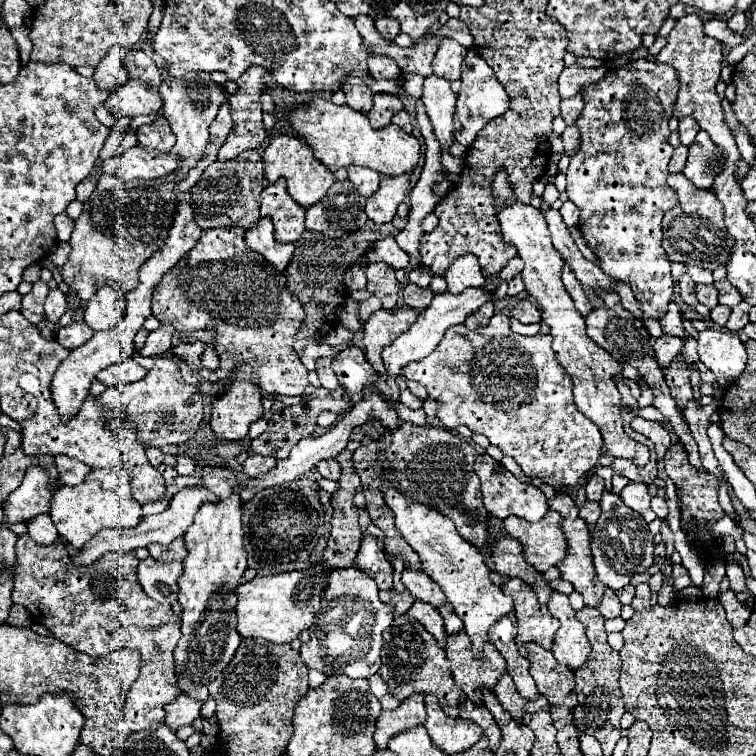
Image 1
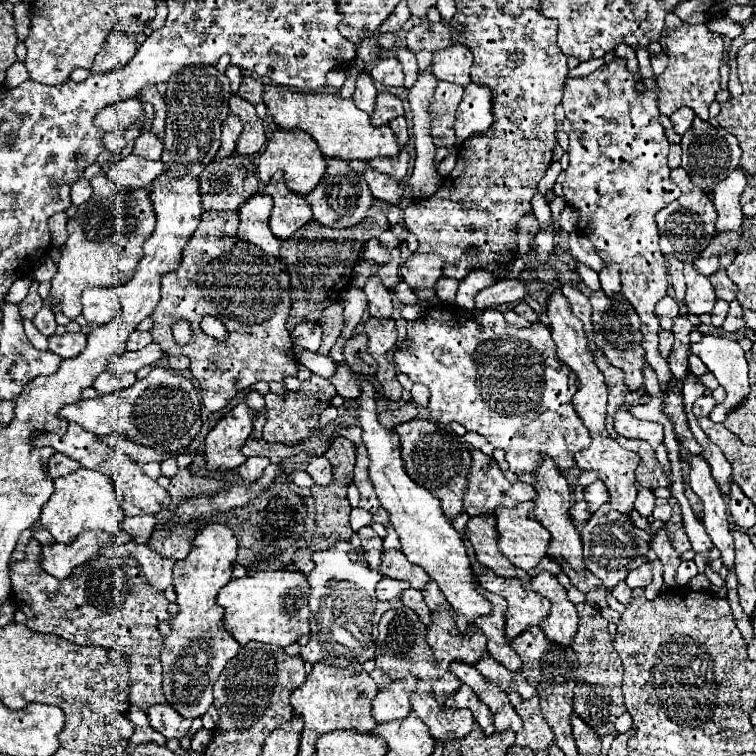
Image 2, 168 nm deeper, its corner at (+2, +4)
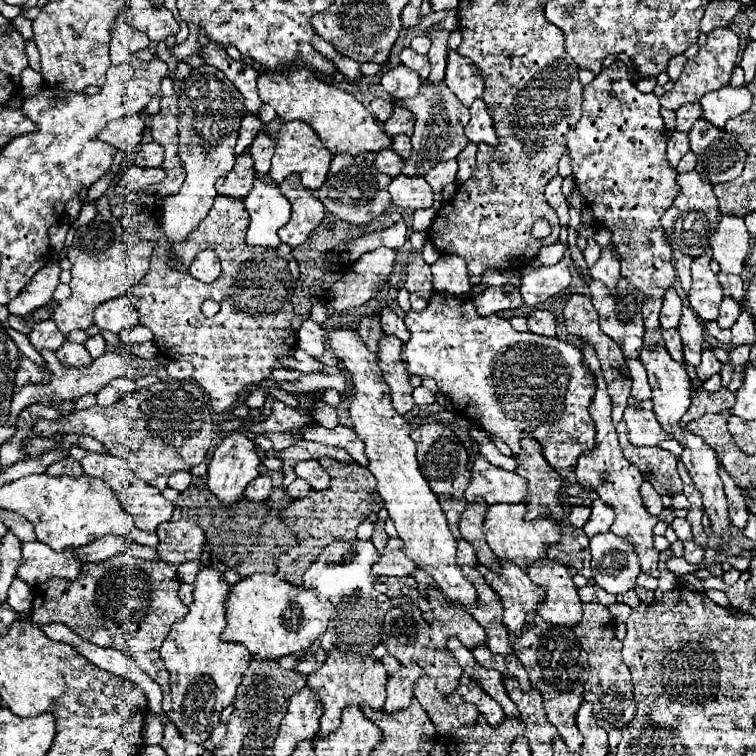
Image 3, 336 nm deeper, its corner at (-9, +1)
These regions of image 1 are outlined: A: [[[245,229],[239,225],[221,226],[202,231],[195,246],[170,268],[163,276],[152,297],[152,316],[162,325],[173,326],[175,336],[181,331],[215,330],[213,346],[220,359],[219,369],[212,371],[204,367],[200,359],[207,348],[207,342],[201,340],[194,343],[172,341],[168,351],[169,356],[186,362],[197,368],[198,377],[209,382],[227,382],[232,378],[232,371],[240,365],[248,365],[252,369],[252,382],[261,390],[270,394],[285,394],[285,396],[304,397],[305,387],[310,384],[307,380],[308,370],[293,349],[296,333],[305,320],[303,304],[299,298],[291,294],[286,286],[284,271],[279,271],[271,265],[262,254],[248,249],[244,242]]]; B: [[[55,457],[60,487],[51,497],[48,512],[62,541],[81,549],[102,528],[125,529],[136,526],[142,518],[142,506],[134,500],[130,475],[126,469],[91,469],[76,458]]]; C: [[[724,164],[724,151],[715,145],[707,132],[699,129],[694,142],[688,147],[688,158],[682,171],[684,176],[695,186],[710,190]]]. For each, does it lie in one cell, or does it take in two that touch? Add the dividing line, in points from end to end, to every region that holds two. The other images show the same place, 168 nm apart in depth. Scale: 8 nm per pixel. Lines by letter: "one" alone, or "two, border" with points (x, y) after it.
A: one
B: two, border (92, 469), (80, 483), (74, 485), (63, 484), (61, 486)
C: one

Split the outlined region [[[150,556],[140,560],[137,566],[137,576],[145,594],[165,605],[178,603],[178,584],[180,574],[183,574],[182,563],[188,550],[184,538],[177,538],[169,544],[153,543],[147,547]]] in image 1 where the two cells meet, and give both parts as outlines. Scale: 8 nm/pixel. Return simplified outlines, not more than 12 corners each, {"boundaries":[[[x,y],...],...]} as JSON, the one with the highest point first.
{"boundaries":[[[183,537],[147,547],[152,558],[183,563],[188,553]],[[148,556],[137,576],[145,594],[165,605],[178,603],[183,566]]]}

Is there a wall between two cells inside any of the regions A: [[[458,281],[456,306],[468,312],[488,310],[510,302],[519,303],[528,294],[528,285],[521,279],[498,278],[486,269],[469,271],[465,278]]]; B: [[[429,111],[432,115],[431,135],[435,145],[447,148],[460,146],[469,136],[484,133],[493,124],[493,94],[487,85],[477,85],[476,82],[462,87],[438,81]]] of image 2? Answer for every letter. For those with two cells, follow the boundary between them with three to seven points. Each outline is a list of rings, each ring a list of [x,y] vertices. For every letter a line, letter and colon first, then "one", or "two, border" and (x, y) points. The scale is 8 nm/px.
A: two, border (499, 278), (481, 289), (473, 297), (473, 304), (476, 308)
B: two, border (464, 87), (462, 97), (456, 107), (453, 122), (456, 145)

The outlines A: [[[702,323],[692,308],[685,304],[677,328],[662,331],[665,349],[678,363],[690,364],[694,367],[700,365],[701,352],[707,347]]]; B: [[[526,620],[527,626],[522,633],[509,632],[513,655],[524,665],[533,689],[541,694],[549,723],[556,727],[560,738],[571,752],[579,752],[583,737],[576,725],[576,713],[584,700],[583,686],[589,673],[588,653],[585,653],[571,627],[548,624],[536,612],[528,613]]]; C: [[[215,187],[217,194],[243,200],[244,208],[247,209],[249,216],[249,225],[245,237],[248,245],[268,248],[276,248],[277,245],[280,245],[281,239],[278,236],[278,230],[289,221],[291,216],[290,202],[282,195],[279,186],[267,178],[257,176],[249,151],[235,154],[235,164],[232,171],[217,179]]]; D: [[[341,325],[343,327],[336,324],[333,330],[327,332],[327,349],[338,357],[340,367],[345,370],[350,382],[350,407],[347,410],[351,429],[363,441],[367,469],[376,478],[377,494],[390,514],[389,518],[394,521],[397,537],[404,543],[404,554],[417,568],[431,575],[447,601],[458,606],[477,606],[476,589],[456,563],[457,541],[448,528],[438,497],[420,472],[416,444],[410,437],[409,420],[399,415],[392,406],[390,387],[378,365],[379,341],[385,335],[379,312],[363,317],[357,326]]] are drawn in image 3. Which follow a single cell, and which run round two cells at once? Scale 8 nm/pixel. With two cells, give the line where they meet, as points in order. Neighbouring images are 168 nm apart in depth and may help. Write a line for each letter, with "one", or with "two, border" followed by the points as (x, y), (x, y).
A: two, border (677, 327), (682, 343), (684, 362)
B: one
C: two, border (257, 176), (251, 188), (243, 197), (243, 200)
D: two, border (357, 326), (356, 332), (365, 346), (376, 354)

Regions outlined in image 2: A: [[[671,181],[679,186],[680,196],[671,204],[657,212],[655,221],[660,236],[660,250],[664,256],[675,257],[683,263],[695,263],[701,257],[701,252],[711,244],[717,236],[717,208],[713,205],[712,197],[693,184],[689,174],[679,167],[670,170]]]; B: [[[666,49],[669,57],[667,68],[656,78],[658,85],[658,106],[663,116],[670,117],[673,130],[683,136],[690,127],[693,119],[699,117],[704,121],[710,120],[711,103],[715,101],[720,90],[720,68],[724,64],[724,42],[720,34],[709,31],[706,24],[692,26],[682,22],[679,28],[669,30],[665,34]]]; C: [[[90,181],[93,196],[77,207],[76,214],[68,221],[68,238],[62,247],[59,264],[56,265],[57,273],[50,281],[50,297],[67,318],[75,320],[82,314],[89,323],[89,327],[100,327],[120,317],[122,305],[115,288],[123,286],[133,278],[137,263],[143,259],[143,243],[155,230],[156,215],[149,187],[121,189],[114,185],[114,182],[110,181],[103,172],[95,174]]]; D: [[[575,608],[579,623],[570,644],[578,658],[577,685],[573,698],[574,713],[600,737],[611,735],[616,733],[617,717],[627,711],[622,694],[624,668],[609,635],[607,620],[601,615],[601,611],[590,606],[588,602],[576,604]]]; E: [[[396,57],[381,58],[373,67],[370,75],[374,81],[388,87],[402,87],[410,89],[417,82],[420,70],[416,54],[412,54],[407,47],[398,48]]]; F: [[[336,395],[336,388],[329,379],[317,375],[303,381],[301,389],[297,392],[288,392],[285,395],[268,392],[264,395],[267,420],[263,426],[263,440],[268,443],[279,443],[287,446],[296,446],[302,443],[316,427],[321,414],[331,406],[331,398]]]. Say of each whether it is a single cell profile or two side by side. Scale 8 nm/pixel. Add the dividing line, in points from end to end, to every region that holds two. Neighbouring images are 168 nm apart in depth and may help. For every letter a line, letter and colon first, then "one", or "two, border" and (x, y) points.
A: one
B: two, border (669, 116), (681, 106), (689, 107), (696, 116)
C: two, border (114, 288), (112, 286), (89, 286), (80, 296), (82, 313)
D: one
E: two, border (396, 57), (403, 73), (403, 85)
F: one

